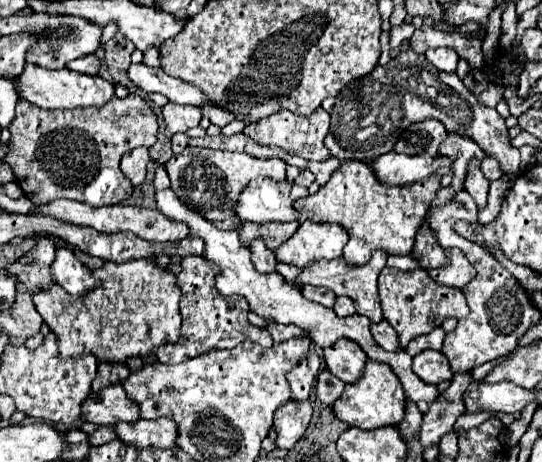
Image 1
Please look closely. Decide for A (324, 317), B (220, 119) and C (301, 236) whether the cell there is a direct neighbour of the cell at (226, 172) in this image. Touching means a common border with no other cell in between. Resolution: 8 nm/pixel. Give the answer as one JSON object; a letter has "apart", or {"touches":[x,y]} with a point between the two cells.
{"A":{"touches":[188,207]},"B":"apart","C":"apart"}

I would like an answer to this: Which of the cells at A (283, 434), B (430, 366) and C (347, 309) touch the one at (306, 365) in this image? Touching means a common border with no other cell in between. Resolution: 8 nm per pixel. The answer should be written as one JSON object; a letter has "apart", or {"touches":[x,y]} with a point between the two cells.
{"A":{"touches":[299,399]},"B":"apart","C":"apart"}

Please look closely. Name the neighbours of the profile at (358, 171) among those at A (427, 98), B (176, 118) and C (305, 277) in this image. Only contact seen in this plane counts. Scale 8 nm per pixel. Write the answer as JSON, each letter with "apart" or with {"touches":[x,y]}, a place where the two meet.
{"A":{"touches":[356,160]},"B":"apart","C":{"touches":[367,259]}}

